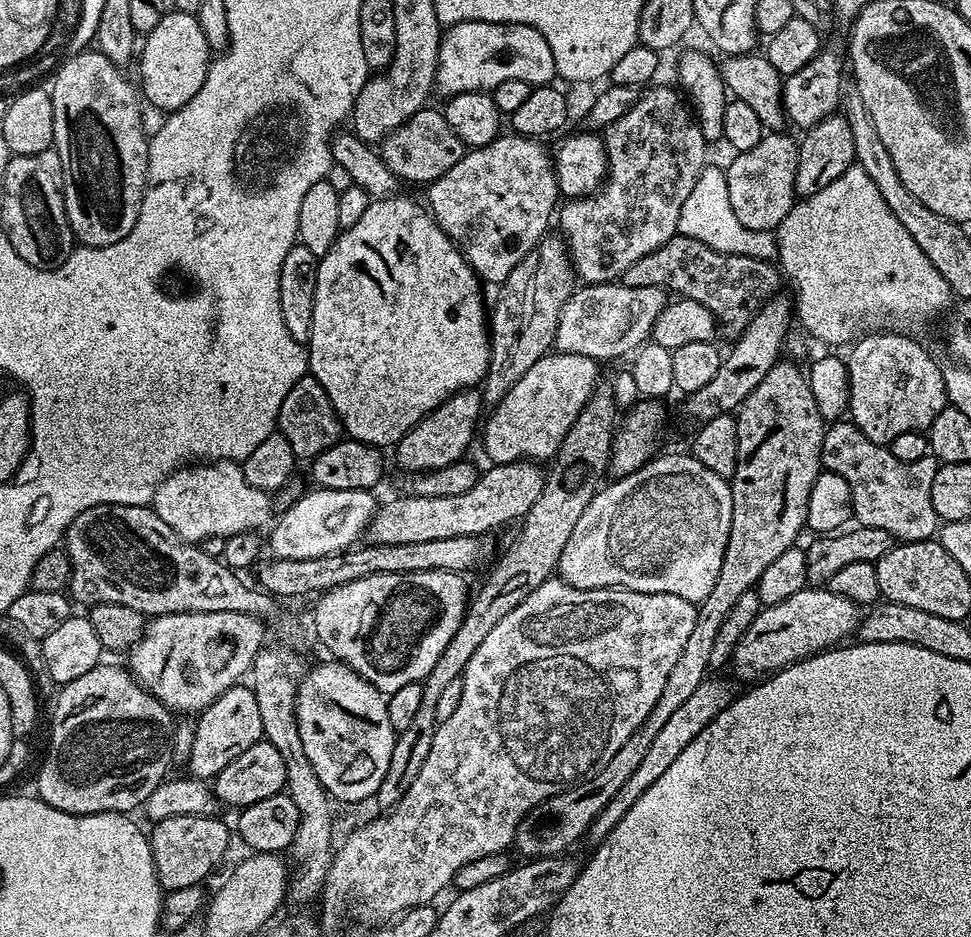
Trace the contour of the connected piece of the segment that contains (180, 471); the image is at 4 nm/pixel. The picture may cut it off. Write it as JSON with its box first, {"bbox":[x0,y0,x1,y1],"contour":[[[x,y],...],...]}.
{"bbox":[150,460,274,545],"contour":[[[214,460],[177,468],[158,485],[150,507],[178,538],[199,545],[206,538],[227,538],[239,532],[267,529],[274,520],[272,500],[269,493],[254,490],[246,482],[243,467],[237,461]]]}

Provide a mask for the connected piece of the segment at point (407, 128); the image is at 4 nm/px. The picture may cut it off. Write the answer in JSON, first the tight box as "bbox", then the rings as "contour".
{"bbox":[378,106,466,186],"contour":[[[425,106],[418,110],[398,130],[394,130],[387,138],[381,140],[378,151],[382,162],[390,166],[390,170],[395,174],[397,181],[409,180],[412,184],[427,186],[433,180],[442,178],[450,166],[458,166],[458,162],[463,158],[466,145],[454,130],[450,130],[450,122],[446,122],[443,111],[439,107]]]}

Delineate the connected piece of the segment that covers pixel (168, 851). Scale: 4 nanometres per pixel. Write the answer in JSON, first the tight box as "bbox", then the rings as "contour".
{"bbox":[150,814,230,893],"contour":[[[182,814],[178,818],[162,818],[150,828],[154,866],[158,882],[165,893],[182,890],[182,886],[203,885],[204,879],[215,870],[226,851],[230,828],[216,816],[191,816]]]}

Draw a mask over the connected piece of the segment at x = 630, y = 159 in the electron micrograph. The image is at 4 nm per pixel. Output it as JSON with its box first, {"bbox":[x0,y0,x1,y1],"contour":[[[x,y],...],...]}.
{"bbox":[558,87,706,284],"contour":[[[649,87],[640,100],[634,102],[634,106],[630,106],[622,118],[618,118],[618,122],[603,129],[608,174],[600,189],[590,196],[578,196],[559,205],[558,220],[564,223],[568,231],[566,243],[572,257],[572,268],[584,284],[611,284],[619,281],[620,276],[626,274],[634,262],[638,262],[638,258],[658,250],[658,246],[677,235],[682,205],[705,168],[706,141],[685,97],[675,87],[656,87]]]}

